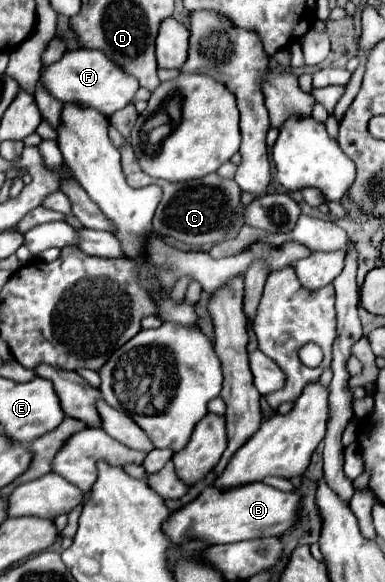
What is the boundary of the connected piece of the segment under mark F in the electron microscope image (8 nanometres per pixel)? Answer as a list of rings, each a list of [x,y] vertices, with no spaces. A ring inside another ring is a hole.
[[[86,48],[64,52],[64,56],[58,62],[42,68],[40,80],[46,92],[50,92],[50,96],[54,96],[56,100],[64,104],[72,102],[82,108],[94,108],[106,118],[110,118],[116,110],[130,104],[138,90],[136,80],[132,80],[132,76],[128,76],[118,64],[112,64],[112,60],[102,56],[100,50]]]

